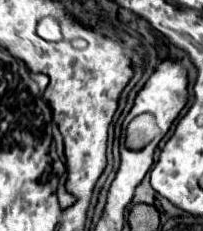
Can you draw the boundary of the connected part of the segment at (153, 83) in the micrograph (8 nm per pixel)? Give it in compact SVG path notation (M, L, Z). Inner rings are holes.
M163 61L143 89L137 93L135 105L127 119L139 113L153 113L161 131L169 131L175 117L187 103L187 75L179 63Z

